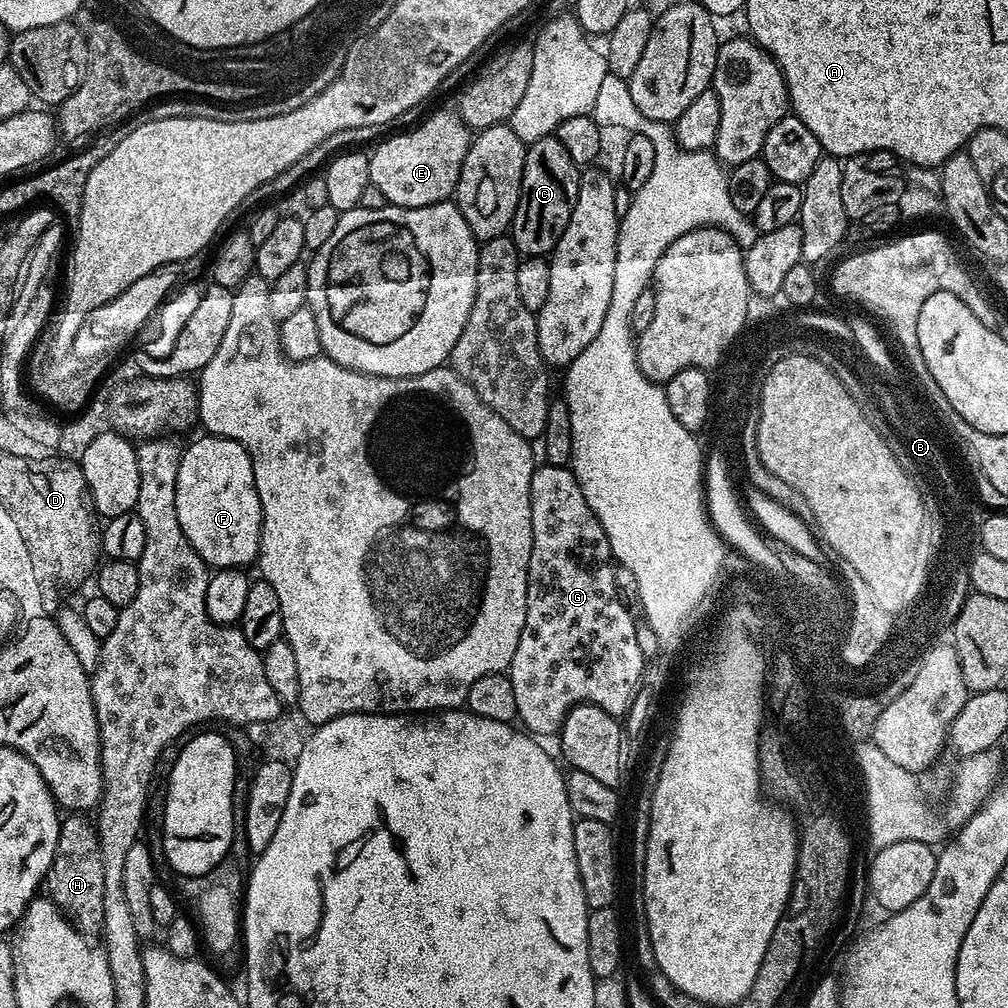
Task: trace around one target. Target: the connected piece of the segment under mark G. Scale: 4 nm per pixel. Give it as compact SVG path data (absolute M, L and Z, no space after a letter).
M547 462L537 467L530 482L530 514L534 538L528 567L526 626L522 626L522 638L518 638L518 650L514 650L506 675L514 686L519 723L529 733L545 738L551 732L559 733L575 704L593 704L606 714L623 717L640 684L645 659L636 637L637 621L632 620L616 589L617 569L612 565L606 530L590 510L571 467L559 468Z

